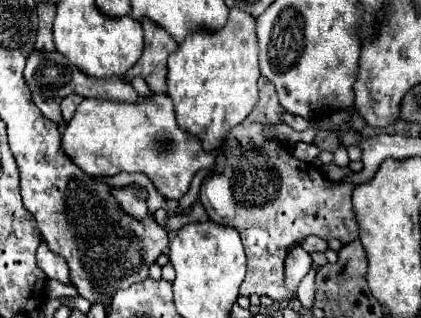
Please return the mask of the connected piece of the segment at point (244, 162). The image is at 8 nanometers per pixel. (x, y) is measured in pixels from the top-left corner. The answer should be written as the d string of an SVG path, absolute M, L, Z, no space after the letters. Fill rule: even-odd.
M259 77L259 103L243 123L227 133L225 141L215 151L217 171L231 181L237 205L235 219L217 217L217 221L239 231L247 253L247 275L241 283L241 295L249 297L257 293L273 297L275 301L295 299L295 295L283 287L283 261L307 235L317 235L325 241L335 237L343 243L359 237L351 207L355 185L329 185L319 169L309 169L307 163L295 159L285 143L265 137L263 131L267 127L283 123L283 113L285 109L277 99L273 83Z

